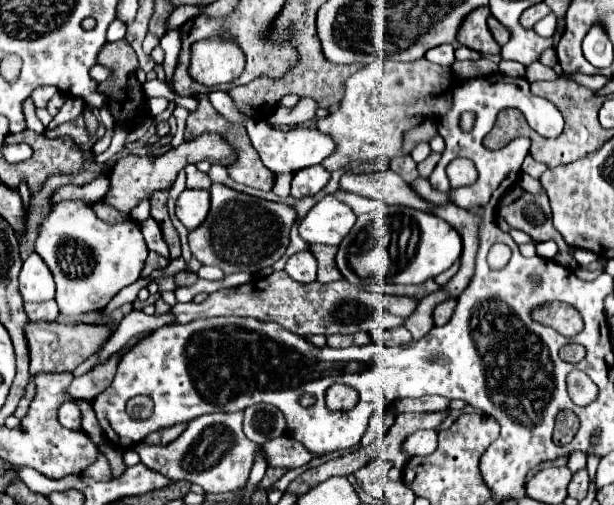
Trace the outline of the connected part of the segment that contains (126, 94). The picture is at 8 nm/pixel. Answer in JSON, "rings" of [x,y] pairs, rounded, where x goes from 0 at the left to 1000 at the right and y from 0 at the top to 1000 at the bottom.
{"rings":[[[192,79],[192,83],[179,83],[169,87],[166,99],[160,103],[160,127],[173,131],[182,139],[182,150],[173,162],[163,162],[160,178],[173,190],[173,210],[182,222],[182,234],[189,246],[202,246],[202,242],[215,242],[218,234],[228,230],[228,222],[235,222],[235,206],[238,206],[238,190],[231,178],[231,166],[221,154],[221,139],[225,139],[225,115],[221,103],[215,99],[215,91],[205,79]]]}

